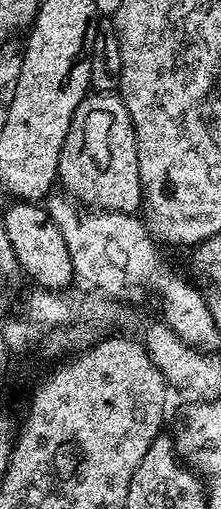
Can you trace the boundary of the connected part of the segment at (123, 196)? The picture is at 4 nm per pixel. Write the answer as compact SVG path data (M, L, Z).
M91 93L79 102L61 149L57 183L74 202L87 209L131 213L140 206L135 128L118 94Z

